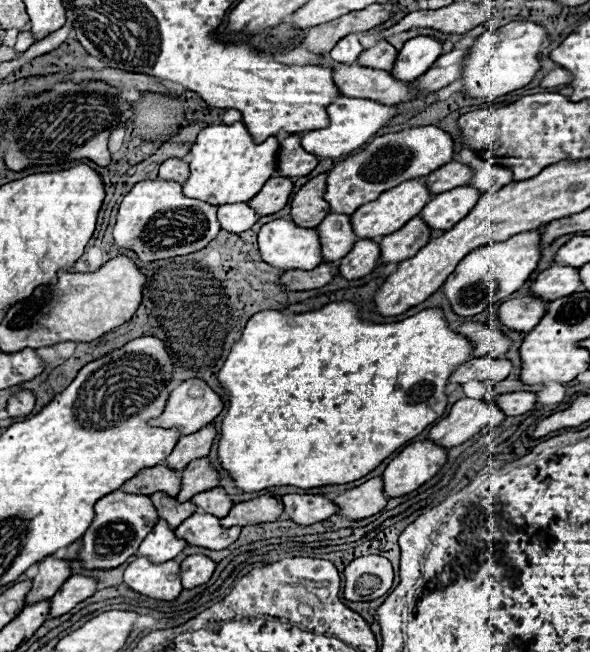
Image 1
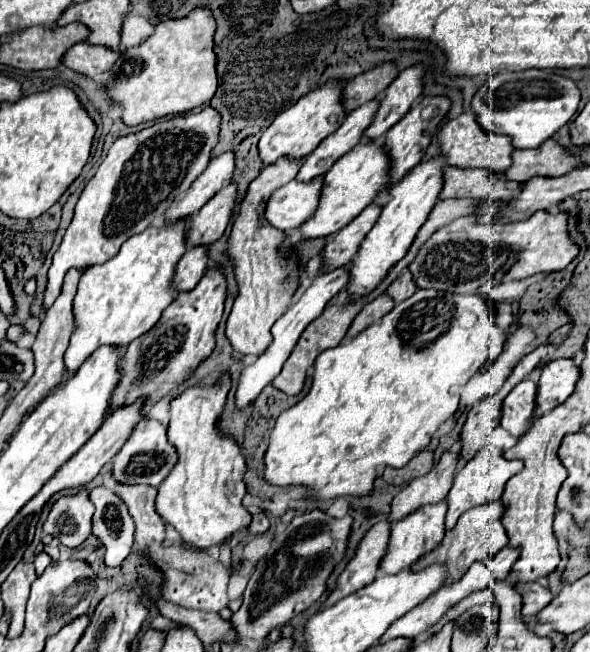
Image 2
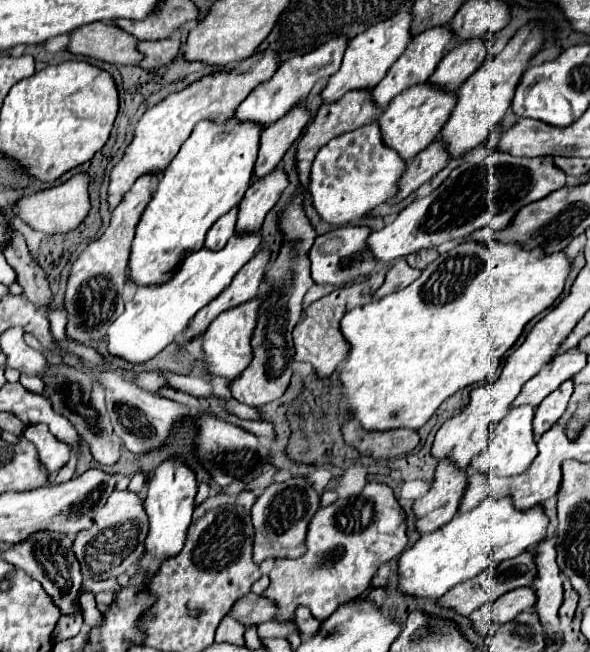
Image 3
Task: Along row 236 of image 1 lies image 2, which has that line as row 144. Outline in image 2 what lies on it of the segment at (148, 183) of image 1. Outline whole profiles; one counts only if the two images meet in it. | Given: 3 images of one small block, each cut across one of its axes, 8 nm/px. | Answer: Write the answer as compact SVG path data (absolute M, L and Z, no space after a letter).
M206 108L198 114L154 122L150 128L122 136L110 146L104 162L84 186L74 210L74 218L62 238L60 248L54 254L52 266L48 270L46 294L42 300L44 312L60 296L62 280L70 268L86 270L114 258L130 236L152 226L168 210L176 194L188 190L188 186L204 172L210 162L218 124L220 114L216 114L212 108Z

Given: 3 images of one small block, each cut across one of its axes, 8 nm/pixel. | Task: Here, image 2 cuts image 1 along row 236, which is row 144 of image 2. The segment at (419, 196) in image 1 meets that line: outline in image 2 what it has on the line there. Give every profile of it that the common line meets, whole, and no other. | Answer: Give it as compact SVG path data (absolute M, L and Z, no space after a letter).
M358 142L324 174L318 208L298 228L300 238L326 238L342 230L348 222L352 222L368 204L374 202L376 194L380 194L380 186L384 186L384 166L388 166L388 158L384 158L384 150L380 150L378 142L368 142L368 146L364 146L364 142Z

